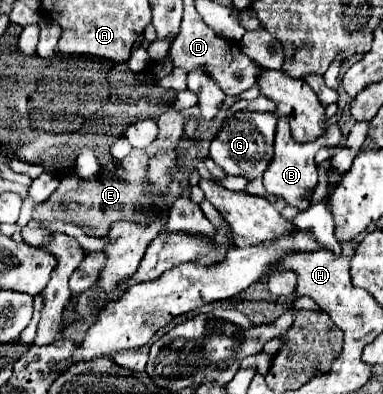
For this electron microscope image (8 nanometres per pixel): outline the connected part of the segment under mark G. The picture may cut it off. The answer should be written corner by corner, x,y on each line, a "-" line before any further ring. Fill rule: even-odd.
249,111
235,113
233,117
225,119
217,137
211,141
209,157
227,175
235,175
235,177
239,175
239,177
253,181
265,173
267,165
273,159
275,127
277,127
277,117
273,117
273,113
249,113

